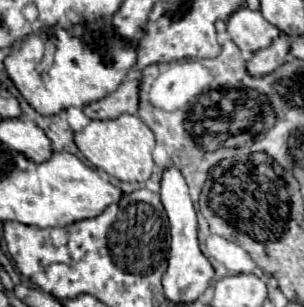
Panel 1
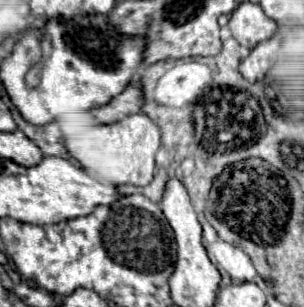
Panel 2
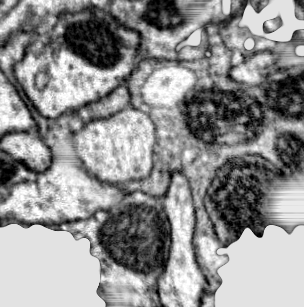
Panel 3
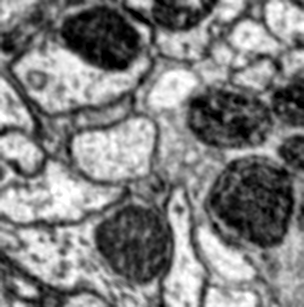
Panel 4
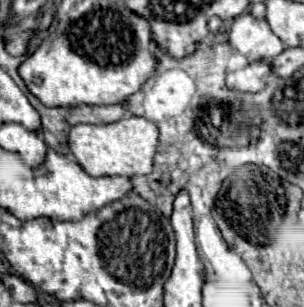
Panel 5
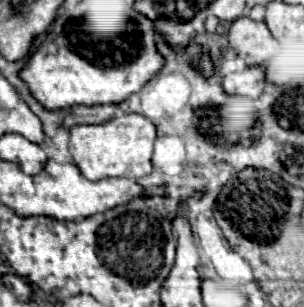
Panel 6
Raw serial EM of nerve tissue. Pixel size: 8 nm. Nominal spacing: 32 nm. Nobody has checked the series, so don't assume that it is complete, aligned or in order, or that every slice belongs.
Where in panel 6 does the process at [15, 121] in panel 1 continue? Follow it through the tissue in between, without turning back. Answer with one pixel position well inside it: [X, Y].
[29, 158]

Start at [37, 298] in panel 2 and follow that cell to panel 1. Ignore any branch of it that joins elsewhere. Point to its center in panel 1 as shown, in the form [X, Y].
[36, 300]

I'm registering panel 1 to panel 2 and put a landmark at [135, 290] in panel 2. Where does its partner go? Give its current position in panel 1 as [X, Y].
[133, 296]

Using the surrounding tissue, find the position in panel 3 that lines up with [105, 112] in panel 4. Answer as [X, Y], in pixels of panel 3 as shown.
[102, 105]

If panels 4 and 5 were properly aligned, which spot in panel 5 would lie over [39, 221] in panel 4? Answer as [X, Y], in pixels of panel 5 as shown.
[44, 217]

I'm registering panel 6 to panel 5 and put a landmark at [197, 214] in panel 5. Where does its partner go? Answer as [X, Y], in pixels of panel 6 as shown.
[196, 215]

